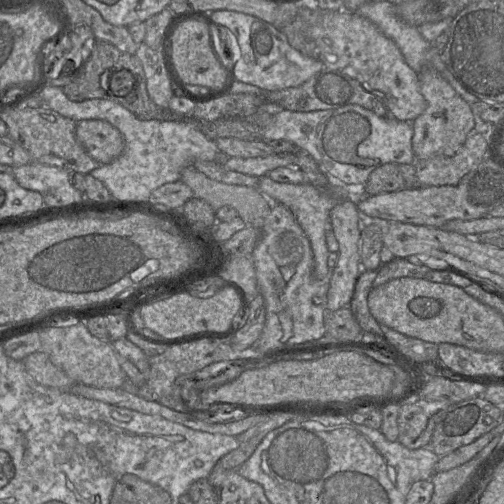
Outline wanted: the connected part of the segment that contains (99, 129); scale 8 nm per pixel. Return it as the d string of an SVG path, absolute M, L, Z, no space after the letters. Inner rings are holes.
M88 119L77 122L76 139L85 151L100 164L108 164L124 150L121 132L104 120Z

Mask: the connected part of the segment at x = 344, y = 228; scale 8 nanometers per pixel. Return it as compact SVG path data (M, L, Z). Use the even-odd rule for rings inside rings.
M343 200L333 207L330 212L330 227L338 242L339 259L335 267L332 269L332 276L329 280L326 309L328 311L335 311L349 306L357 279L362 271L360 256L359 210L357 205L350 200Z

